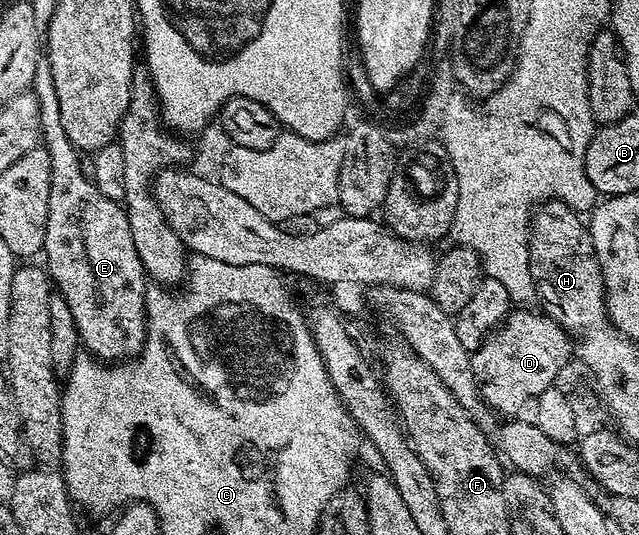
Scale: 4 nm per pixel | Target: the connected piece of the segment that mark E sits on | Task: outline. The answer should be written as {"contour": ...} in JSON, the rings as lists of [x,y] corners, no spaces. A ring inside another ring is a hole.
{"contour":[[[44,58],[39,60],[36,66],[36,78],[34,79],[33,94],[36,102],[40,106],[40,130],[42,131],[41,147],[48,150],[48,158],[50,159],[50,189],[48,190],[48,226],[44,234],[44,242],[42,243],[42,252],[46,261],[44,267],[50,273],[50,279],[55,285],[58,284],[64,290],[66,301],[68,302],[68,310],[72,310],[72,318],[76,318],[76,330],[81,347],[85,349],[89,355],[103,362],[125,362],[134,359],[141,352],[144,342],[146,341],[146,290],[148,287],[148,277],[146,267],[140,262],[140,254],[136,254],[136,242],[132,242],[132,226],[126,217],[126,209],[121,203],[112,198],[104,198],[104,194],[100,194],[100,190],[95,186],[93,179],[82,169],[83,157],[80,155],[79,149],[75,148],[72,141],[68,138],[68,134],[64,130],[64,121],[60,119],[60,100],[56,98],[56,86],[52,82],[52,66]]]}

